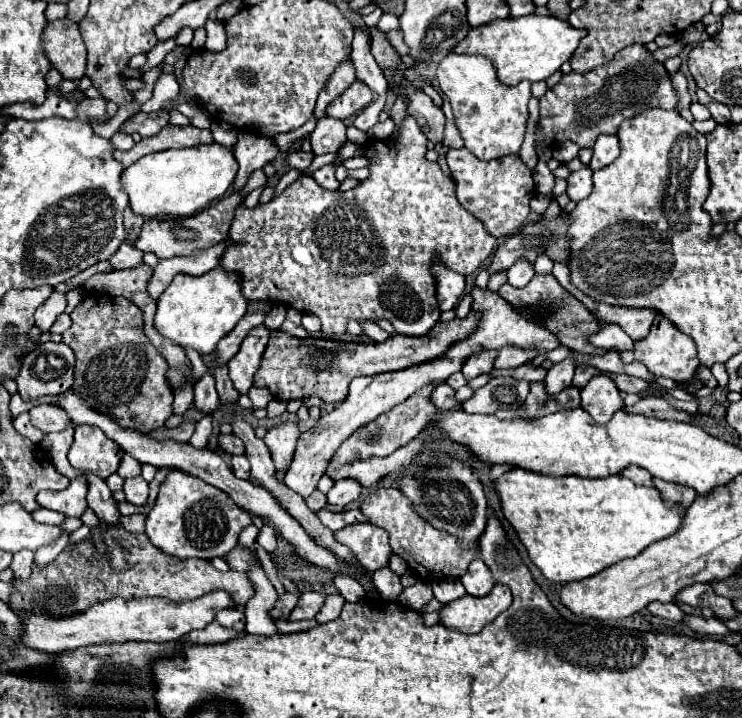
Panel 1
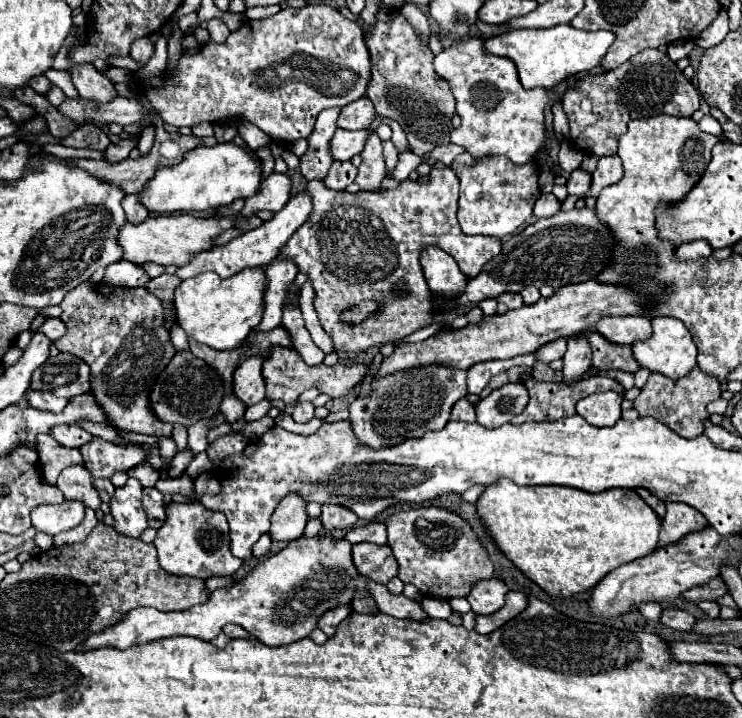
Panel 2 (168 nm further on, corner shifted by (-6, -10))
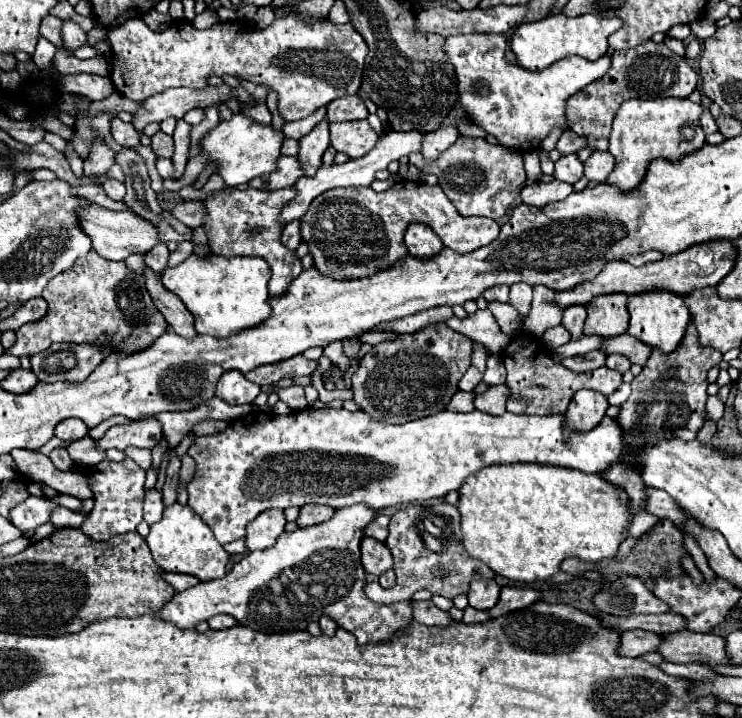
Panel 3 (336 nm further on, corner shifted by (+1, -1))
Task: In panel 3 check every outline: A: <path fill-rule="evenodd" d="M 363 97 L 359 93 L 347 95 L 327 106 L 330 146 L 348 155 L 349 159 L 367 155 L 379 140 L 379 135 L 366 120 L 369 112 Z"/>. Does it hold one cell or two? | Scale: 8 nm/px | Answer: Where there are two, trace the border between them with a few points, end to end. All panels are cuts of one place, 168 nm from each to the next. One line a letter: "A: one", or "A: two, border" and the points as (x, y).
A: two, border (365, 120), (355, 119), (329, 122)

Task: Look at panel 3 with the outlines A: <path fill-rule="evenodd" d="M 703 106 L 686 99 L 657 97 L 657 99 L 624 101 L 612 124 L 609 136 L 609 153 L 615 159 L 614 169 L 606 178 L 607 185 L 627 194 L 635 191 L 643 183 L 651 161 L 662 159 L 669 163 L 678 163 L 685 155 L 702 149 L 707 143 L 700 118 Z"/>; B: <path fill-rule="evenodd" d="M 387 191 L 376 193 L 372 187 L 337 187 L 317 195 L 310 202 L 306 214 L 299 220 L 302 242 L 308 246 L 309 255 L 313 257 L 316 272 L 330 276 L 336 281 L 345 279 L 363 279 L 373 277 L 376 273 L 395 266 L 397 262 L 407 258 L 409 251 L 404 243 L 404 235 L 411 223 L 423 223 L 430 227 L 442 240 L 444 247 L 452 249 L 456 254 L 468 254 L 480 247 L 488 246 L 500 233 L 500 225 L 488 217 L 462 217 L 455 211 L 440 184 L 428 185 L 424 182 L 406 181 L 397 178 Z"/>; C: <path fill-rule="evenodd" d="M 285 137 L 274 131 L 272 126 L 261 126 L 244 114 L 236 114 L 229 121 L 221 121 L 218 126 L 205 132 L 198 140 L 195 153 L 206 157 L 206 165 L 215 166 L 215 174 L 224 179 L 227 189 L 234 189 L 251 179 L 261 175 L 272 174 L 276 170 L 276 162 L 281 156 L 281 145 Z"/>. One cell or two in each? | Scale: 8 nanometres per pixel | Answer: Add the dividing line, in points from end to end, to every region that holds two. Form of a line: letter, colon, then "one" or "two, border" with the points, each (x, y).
A: one
B: one
C: one

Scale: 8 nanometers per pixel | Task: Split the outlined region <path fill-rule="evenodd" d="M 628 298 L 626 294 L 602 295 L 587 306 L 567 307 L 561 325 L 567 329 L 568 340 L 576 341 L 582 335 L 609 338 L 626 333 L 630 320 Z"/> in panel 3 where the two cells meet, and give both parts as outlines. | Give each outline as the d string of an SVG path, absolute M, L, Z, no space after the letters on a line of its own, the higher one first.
M612 294L592 299L587 305L585 335L609 338L626 333L630 320L628 298L626 294Z
M573 306L563 310L561 325L567 329L568 340L576 341L585 335L586 318L587 306Z

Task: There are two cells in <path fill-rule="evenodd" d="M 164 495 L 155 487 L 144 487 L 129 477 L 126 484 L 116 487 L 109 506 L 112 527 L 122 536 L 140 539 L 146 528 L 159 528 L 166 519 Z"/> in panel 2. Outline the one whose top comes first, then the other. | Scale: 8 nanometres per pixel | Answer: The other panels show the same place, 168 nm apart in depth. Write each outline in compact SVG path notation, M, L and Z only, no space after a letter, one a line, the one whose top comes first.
M129 477L126 484L116 487L109 506L111 509L112 527L122 536L140 539L141 534L149 527L142 503L144 486L135 478Z
M144 487L142 491L142 503L145 509L150 528L163 526L166 519L166 505L164 495L155 487Z

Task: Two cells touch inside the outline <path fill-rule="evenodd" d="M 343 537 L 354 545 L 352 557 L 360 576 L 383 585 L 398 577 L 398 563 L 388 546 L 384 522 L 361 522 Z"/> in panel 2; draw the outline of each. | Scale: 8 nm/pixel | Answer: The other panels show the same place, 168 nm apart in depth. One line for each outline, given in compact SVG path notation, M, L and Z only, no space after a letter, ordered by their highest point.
M361 522L351 528L343 537L344 540L351 542L353 545L363 542L378 546L388 545L388 532L384 522Z
M363 542L352 549L353 562L360 576L386 585L398 577L398 563L388 545Z

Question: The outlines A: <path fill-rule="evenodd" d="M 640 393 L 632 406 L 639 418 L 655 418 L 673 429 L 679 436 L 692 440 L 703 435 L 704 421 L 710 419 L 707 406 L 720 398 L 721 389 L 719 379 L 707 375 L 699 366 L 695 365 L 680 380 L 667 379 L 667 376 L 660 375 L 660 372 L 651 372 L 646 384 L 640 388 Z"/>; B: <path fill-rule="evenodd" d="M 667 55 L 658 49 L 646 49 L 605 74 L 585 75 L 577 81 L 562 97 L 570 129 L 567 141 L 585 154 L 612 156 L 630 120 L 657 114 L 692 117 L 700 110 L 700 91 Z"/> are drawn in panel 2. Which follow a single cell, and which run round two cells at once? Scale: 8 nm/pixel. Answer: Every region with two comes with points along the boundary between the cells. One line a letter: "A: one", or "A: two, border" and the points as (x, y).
A: one
B: one

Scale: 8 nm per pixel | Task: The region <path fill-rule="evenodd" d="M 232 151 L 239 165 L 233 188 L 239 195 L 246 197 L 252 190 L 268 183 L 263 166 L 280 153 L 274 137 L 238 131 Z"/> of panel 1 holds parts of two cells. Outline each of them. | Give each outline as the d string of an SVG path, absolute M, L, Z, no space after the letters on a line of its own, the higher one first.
M238 131L237 142L232 148L239 165L233 188L243 188L251 172L262 168L280 153L279 145L272 136L261 136L253 132Z
M258 168L251 172L249 179L247 179L243 188L238 189L238 193L239 195L246 197L252 190L259 188L259 186L264 186L267 183L268 178L266 177L265 172L263 172L262 168Z

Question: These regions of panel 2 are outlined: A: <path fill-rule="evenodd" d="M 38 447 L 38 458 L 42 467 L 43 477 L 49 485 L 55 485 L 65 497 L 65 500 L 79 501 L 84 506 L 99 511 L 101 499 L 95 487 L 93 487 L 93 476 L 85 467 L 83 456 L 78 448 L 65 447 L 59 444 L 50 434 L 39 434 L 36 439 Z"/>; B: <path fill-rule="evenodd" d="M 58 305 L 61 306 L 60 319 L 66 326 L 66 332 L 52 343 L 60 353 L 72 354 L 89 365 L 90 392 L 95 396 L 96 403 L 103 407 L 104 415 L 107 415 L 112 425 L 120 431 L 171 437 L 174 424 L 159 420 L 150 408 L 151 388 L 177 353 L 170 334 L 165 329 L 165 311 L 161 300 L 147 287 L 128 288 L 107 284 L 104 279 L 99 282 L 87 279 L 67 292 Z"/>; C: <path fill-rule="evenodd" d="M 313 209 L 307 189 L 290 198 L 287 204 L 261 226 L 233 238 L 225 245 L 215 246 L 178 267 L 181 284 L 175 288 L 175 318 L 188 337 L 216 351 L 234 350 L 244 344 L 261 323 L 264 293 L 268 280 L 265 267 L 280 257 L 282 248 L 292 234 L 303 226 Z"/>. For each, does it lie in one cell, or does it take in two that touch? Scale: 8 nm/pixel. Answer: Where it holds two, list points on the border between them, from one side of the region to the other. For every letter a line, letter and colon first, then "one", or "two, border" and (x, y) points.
A: two, border (84, 467), (78, 464), (69, 465), (56, 477), (56, 485)
B: one
C: two, border (264, 268), (248, 267), (228, 277), (207, 271), (181, 281)

